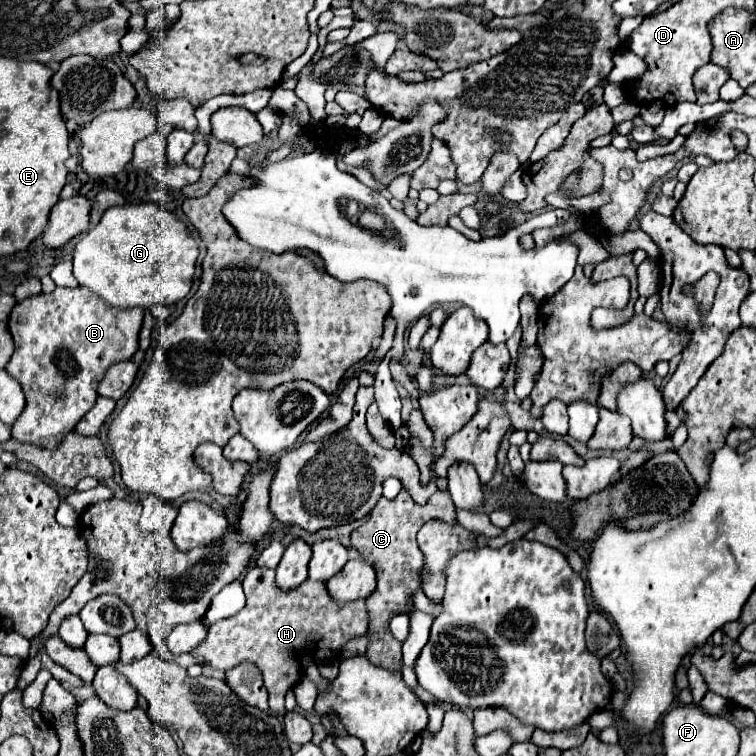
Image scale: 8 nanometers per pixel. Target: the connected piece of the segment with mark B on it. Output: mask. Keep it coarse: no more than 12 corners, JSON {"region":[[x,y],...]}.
{"region":[[81,285],[17,303],[5,369],[13,439],[55,449],[105,369],[139,351],[143,309]]}

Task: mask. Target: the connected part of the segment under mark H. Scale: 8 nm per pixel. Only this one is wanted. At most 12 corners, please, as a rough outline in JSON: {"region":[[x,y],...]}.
{"region":[[275,571],[243,579],[247,605],[215,621],[191,655],[219,671],[261,669],[271,713],[305,677],[305,659],[367,633],[355,607]]}

